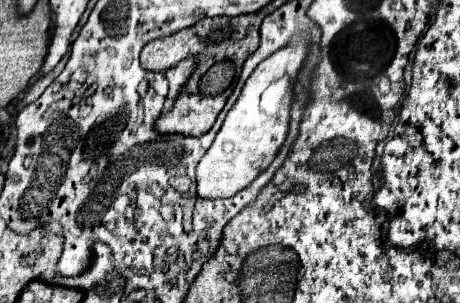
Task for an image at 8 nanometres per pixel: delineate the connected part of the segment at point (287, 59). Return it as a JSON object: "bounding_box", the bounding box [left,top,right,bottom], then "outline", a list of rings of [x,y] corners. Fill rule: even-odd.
{"bounding_box":[197,36,307,200],"outline":[[[299,36],[289,48],[281,48],[263,60],[253,74],[247,78],[241,96],[235,106],[227,112],[227,118],[217,132],[211,148],[205,152],[197,164],[197,196],[205,200],[229,198],[243,190],[263,168],[267,168],[273,156],[279,152],[287,126],[289,126],[289,104],[291,104],[291,84],[307,54],[307,40]]]}

